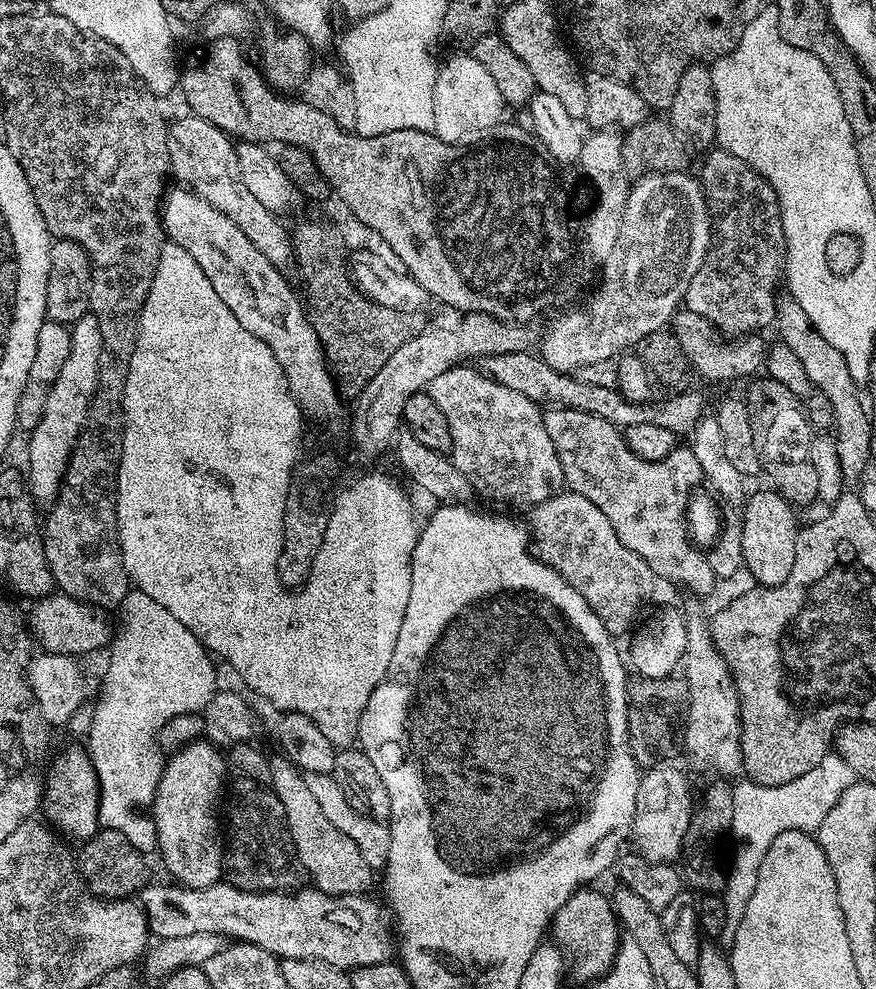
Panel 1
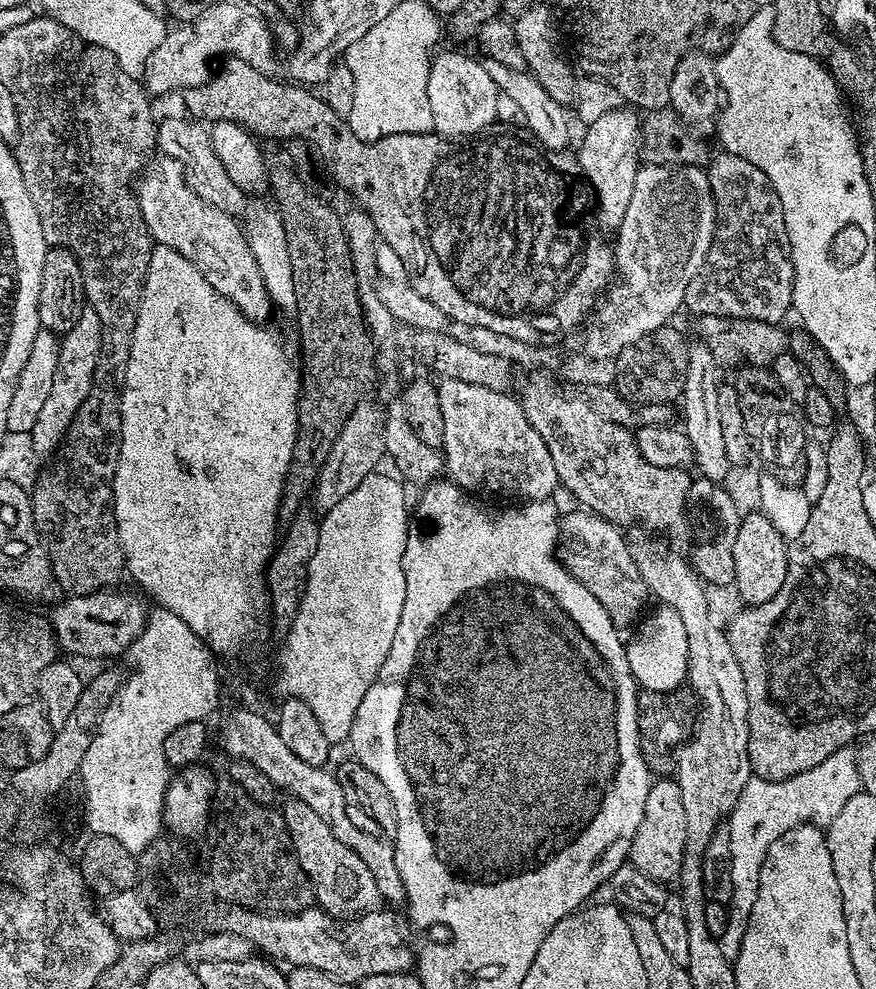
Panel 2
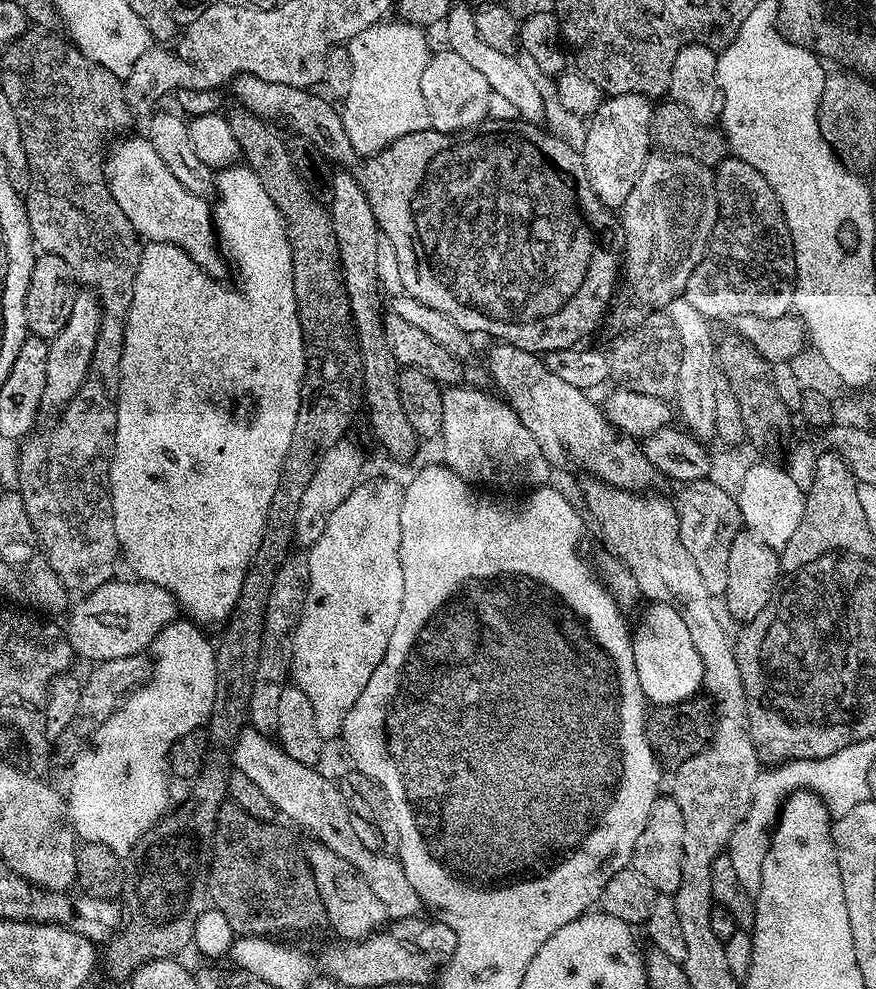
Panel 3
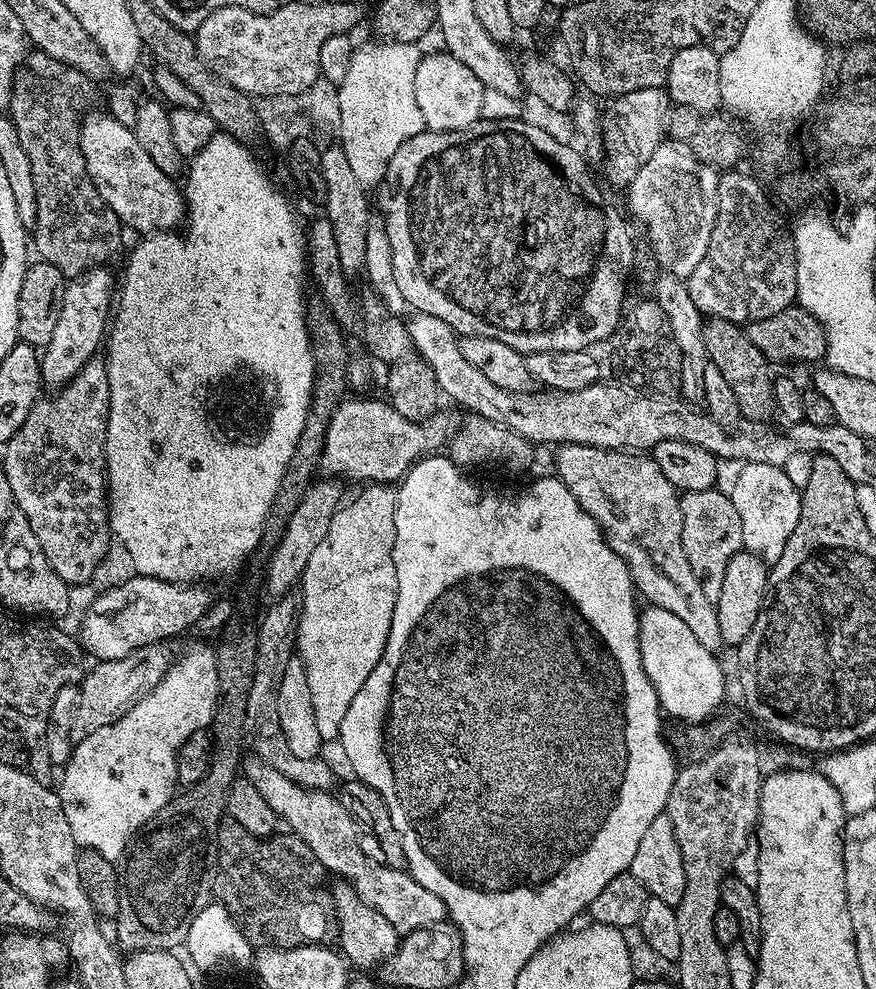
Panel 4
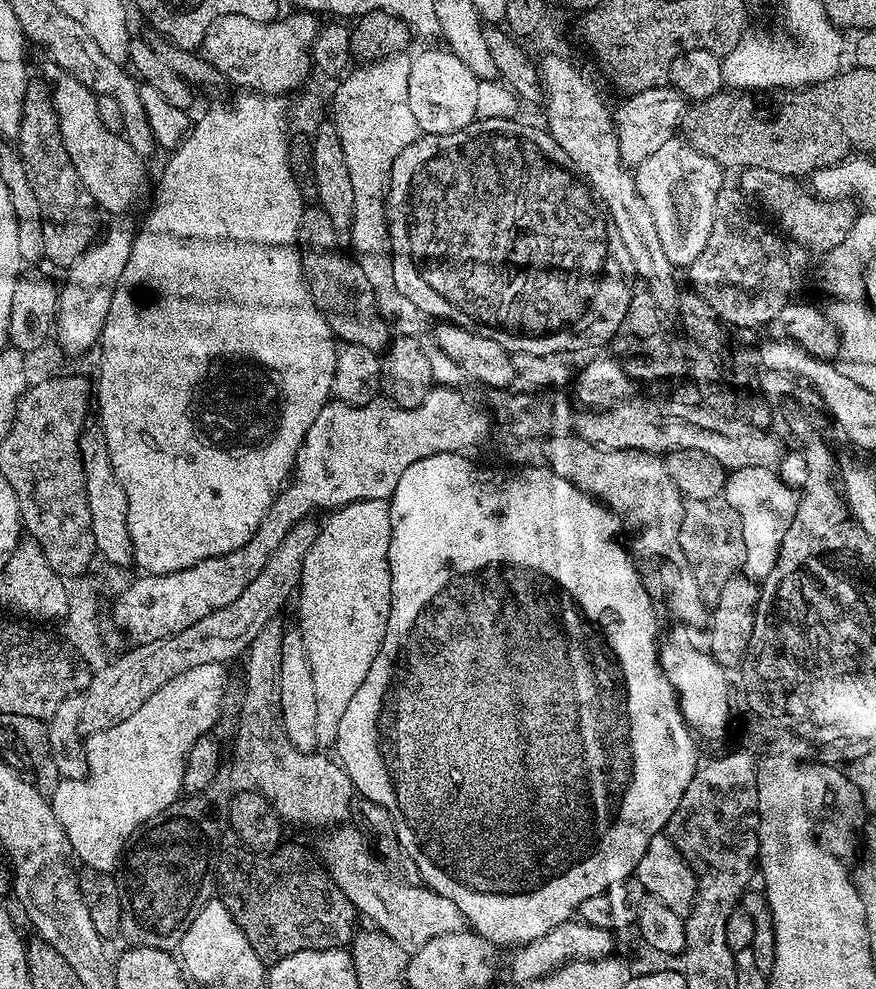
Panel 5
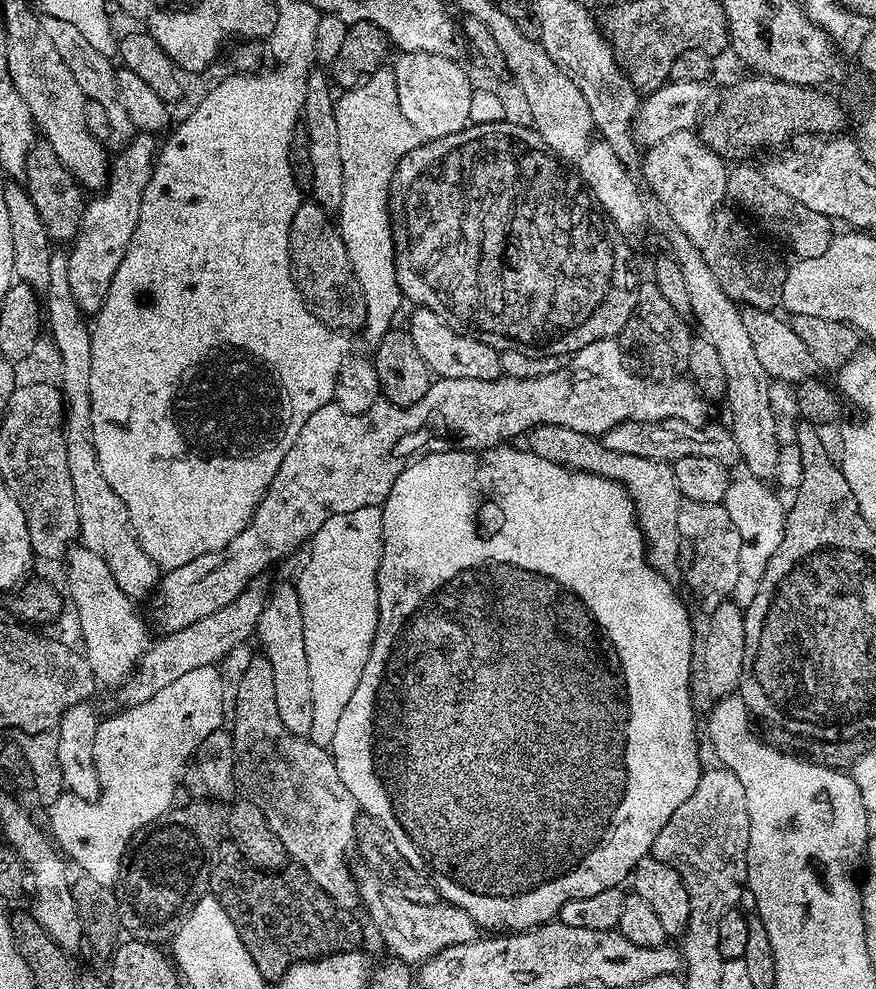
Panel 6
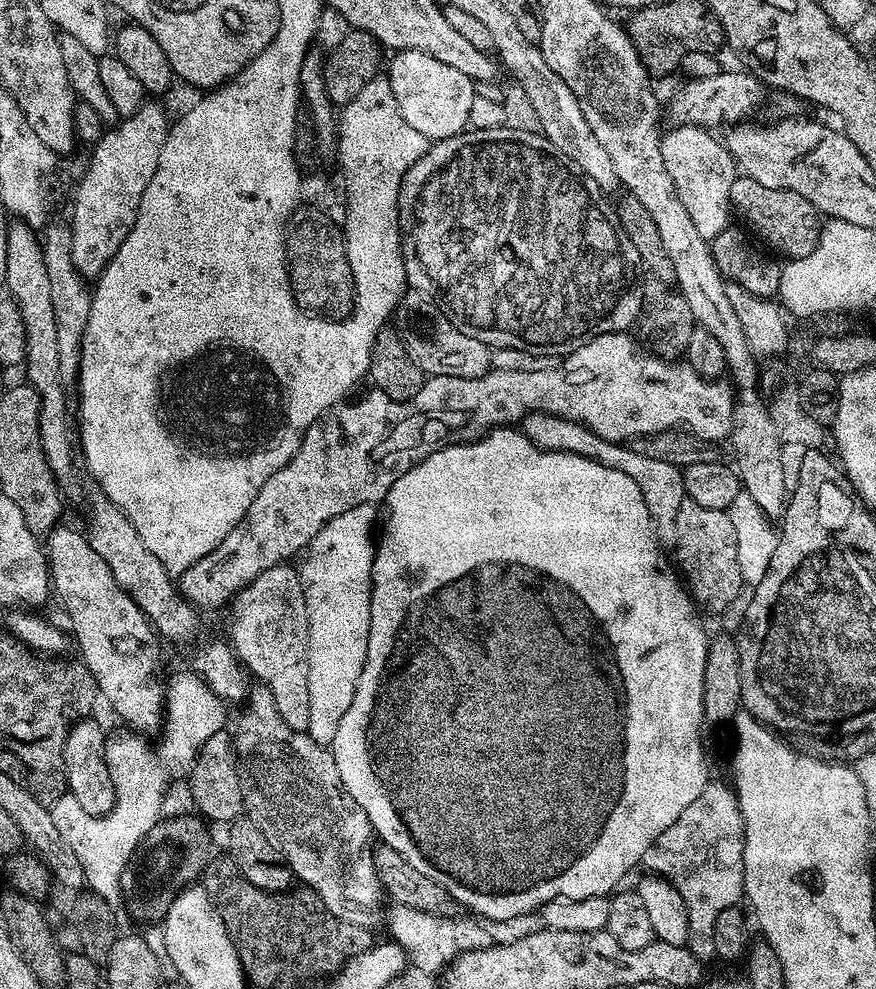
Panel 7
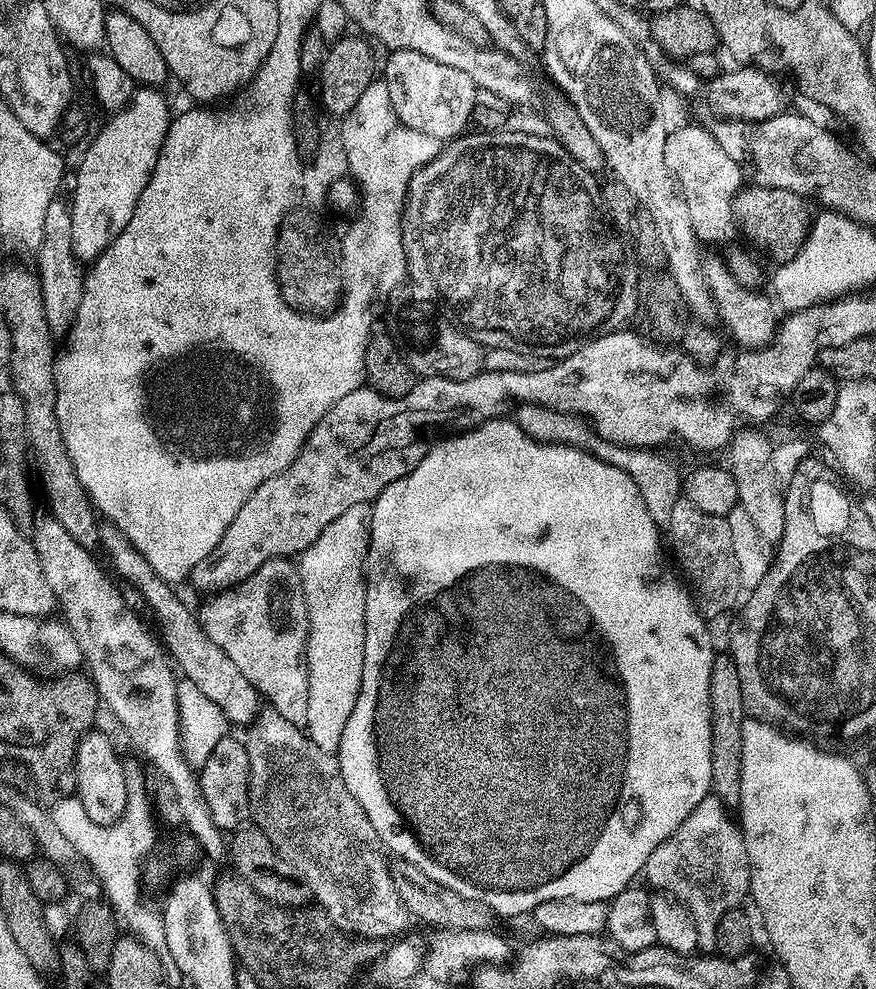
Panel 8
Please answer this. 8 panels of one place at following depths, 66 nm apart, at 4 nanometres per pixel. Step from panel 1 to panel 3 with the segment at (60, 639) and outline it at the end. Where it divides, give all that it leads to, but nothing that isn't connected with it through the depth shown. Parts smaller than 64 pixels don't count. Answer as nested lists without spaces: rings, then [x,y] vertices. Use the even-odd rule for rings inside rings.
[[[127,578],[107,580],[98,590],[81,595],[71,605],[67,617],[68,645],[77,657],[91,662],[139,656],[151,649],[154,638],[167,624],[178,616],[178,605],[174,597],[162,586],[154,586],[145,580]]]

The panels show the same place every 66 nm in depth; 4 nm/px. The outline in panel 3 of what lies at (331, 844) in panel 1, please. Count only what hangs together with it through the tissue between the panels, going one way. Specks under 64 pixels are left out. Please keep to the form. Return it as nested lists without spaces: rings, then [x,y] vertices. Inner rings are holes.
[[[312,842],[309,845],[306,848],[308,865],[314,874],[314,882],[318,882],[327,927],[332,927],[344,942],[361,942],[381,931],[389,923],[390,917],[386,906],[382,906],[374,890],[370,890],[366,878],[362,878],[362,874],[350,866],[346,858],[334,854],[325,844]]]

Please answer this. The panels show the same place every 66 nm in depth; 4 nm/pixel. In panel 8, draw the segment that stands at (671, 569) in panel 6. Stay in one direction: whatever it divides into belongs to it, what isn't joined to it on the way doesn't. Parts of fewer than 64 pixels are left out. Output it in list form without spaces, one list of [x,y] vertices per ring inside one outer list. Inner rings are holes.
[[[521,403],[520,408],[514,413],[516,425],[519,426],[527,436],[540,440],[544,444],[568,444],[572,448],[583,448],[589,452],[591,456],[597,456],[602,462],[618,466],[626,474],[630,474],[630,478],[634,478],[634,482],[640,488],[642,498],[646,502],[646,510],[650,510],[650,514],[658,522],[666,522],[670,518],[670,510],[674,510],[674,506],[682,499],[682,472],[675,468],[670,461],[664,456],[659,456],[659,451],[651,448],[627,448],[621,444],[612,444],[606,438],[602,438],[597,434],[595,428],[583,416],[575,416],[569,412],[551,409],[550,406],[542,404]]]

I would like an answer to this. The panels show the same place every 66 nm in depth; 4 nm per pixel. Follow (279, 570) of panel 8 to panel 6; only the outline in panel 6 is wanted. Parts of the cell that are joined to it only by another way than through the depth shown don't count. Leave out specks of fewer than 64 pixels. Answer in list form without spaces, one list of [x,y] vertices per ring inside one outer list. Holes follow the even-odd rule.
[[[295,583],[280,584],[275,588],[276,585],[269,591],[254,636],[257,641],[260,639],[259,651],[271,662],[274,670],[274,694],[282,726],[286,726],[290,734],[307,738],[314,719],[314,694],[310,694],[310,673],[302,634],[302,606]]]

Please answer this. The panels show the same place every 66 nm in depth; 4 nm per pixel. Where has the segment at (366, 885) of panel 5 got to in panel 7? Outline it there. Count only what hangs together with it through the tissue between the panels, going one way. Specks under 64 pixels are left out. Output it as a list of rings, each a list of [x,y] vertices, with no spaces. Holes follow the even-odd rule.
[[[396,906],[393,909],[392,921],[388,924],[389,930],[392,931],[391,939],[403,946],[404,951],[408,953],[411,967],[413,969],[416,967],[420,972],[437,971],[436,973],[439,973],[461,952],[473,952],[493,947],[494,939],[492,940],[491,934],[483,928],[485,927],[483,923],[475,919],[472,921],[450,916],[435,916],[403,906]]]

